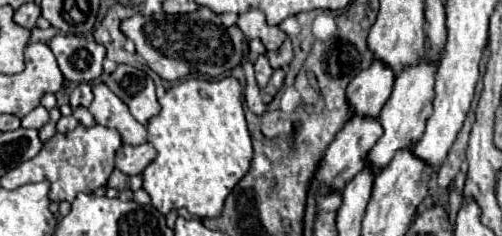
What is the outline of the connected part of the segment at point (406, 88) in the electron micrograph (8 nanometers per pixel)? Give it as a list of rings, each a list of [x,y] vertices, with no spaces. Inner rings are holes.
[[[424,57],[424,63],[420,63],[420,67],[408,67],[408,71],[404,71],[404,75],[400,75],[394,81],[392,95],[386,101],[386,105],[382,107],[380,117],[378,117],[384,133],[368,153],[368,163],[376,173],[390,165],[396,151],[412,149],[422,139],[424,119],[428,119],[428,111],[432,111],[432,79],[434,79],[434,75],[436,75],[436,63],[430,63],[428,57]]]

